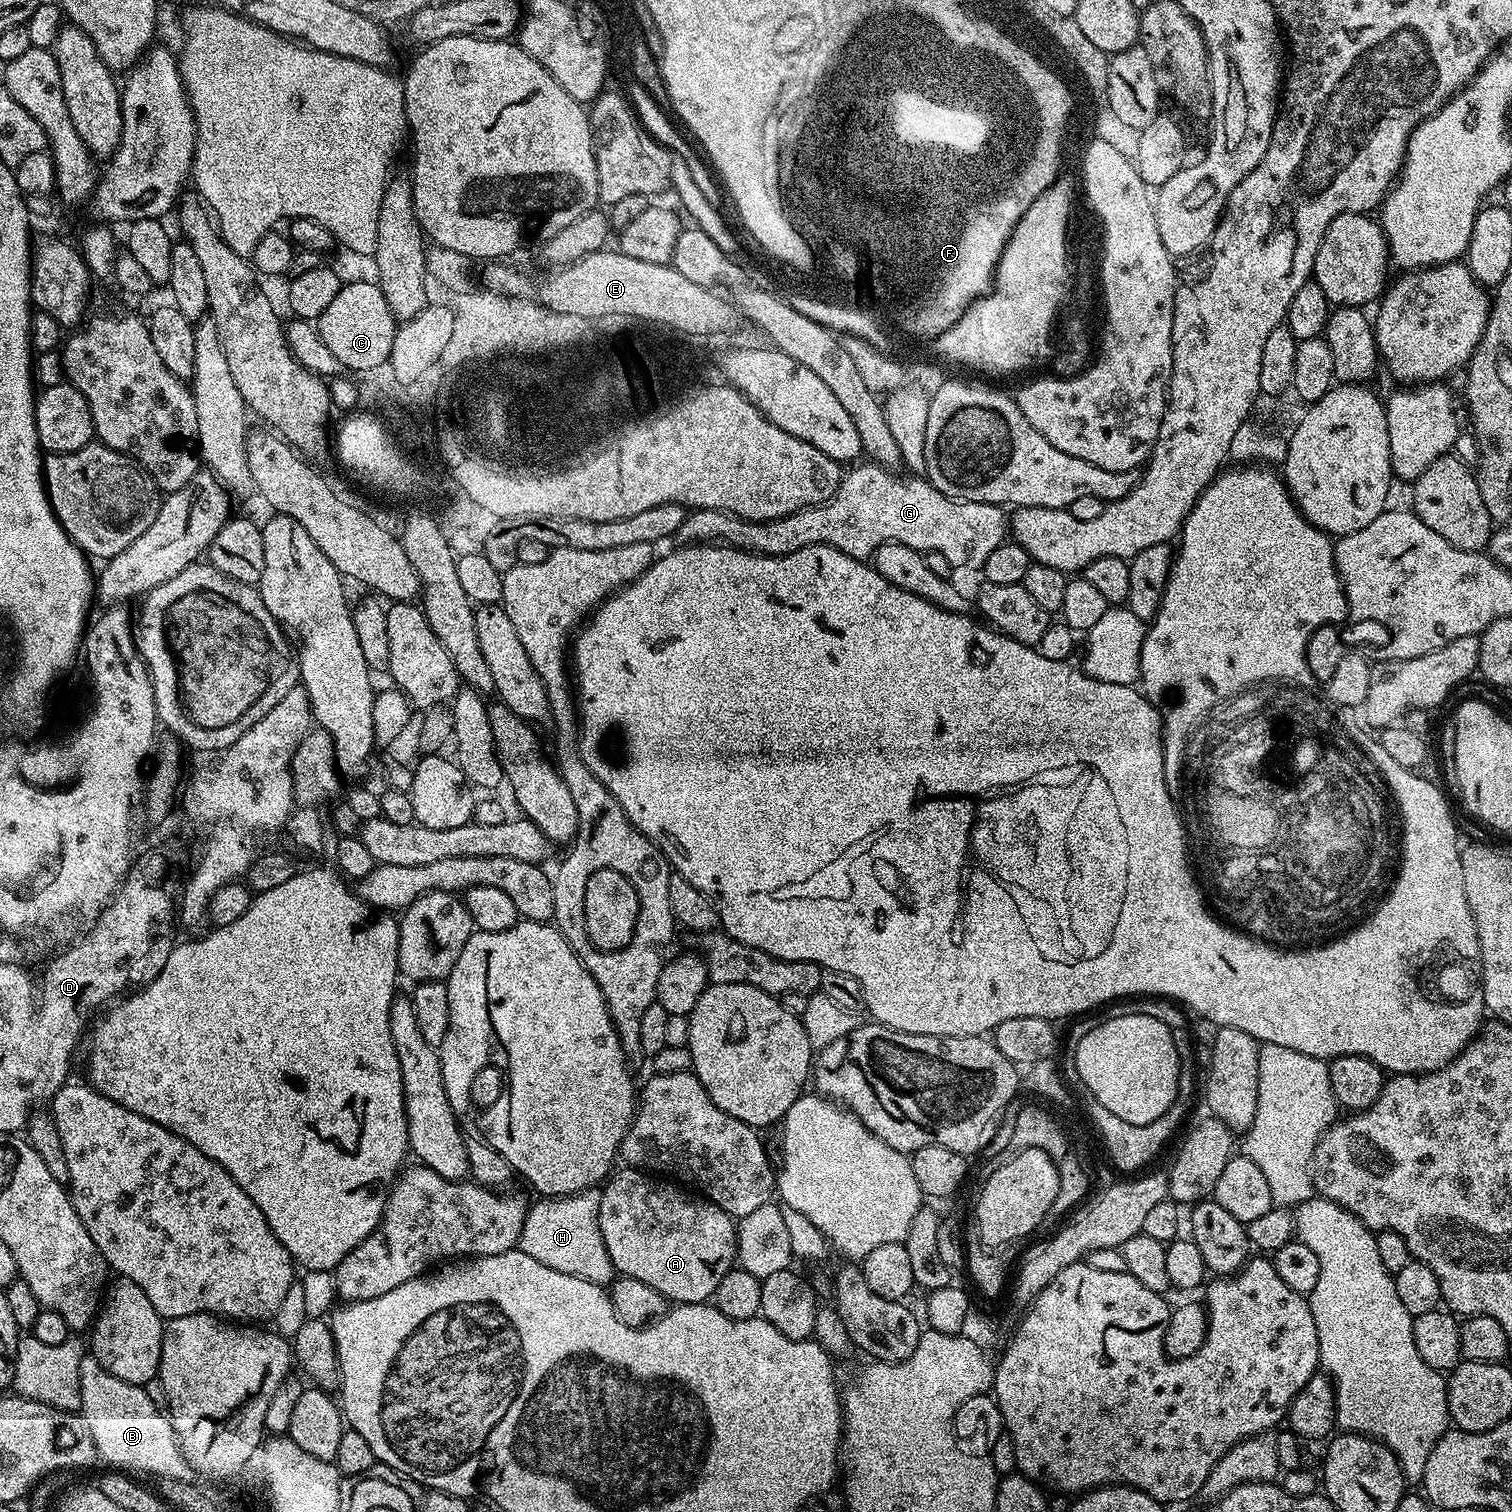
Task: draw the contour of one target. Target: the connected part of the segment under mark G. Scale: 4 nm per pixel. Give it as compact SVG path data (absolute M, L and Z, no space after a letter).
M860 462L852 468L843 473L840 477L840 485L838 490L832 496L831 500L828 500L824 504L816 504L812 508L803 508L798 510L794 514L789 516L783 516L777 520L743 520L741 516L734 516L722 510L714 510L713 508L697 508L695 510L689 511L688 516L682 522L678 536L679 539L684 539L684 542L716 542L719 541L719 536L725 536L727 543L729 545L735 546L737 548L743 548L746 552L759 552L761 556L785 556L790 554L794 550L802 550L808 544L829 544L834 546L838 550L842 550L842 554L850 554L850 558L855 560L867 561L874 554L874 550L878 550L878 546L883 544L889 544L897 540L902 542L906 546L910 546L914 550L919 552L937 552L938 554L943 554L946 557L946 562L952 564L953 569L960 570L960 568L976 568L976 570L983 569L984 563L986 562L986 557L991 554L994 550L994 546L1005 543L1006 537L1010 532L1010 520L1006 515L1005 509L998 504L987 504L986 502L970 502L969 500L953 500L950 496L944 496L939 492L927 478L921 478L916 474L908 474L908 477L903 480L902 477L896 476L895 471L882 468L878 464L871 462Z

